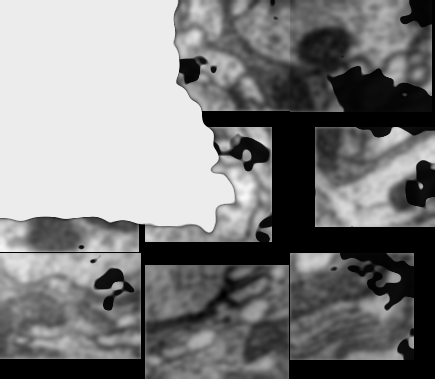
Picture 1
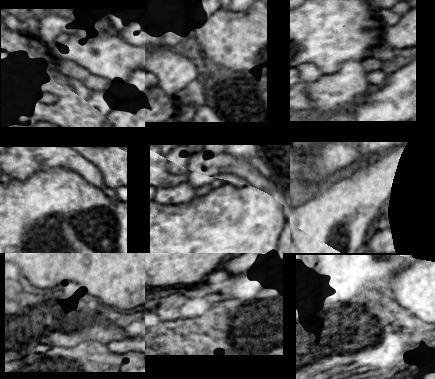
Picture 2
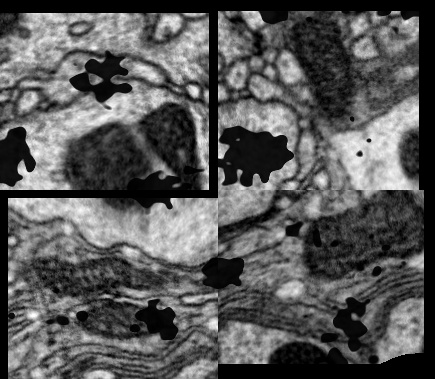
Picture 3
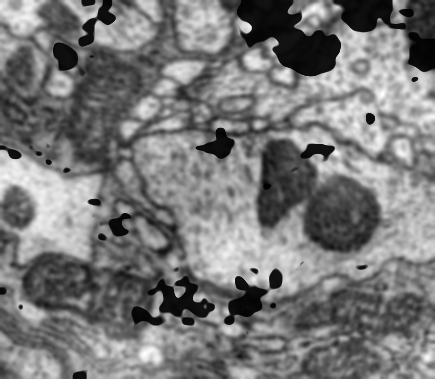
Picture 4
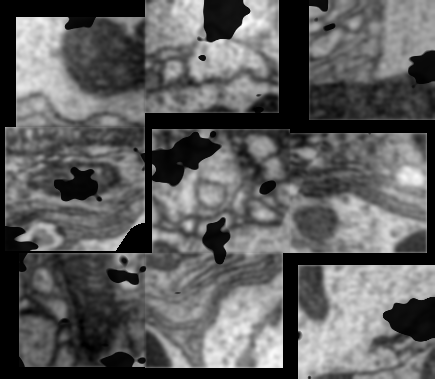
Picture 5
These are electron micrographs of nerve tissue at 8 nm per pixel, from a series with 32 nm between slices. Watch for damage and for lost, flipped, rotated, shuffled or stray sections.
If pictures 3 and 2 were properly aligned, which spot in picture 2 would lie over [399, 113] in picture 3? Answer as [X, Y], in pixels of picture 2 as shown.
[330, 202]

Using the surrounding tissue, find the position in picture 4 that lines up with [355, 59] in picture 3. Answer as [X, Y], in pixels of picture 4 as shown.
[68, 95]

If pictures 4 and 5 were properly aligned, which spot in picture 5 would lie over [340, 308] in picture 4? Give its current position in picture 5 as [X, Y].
[78, 130]

